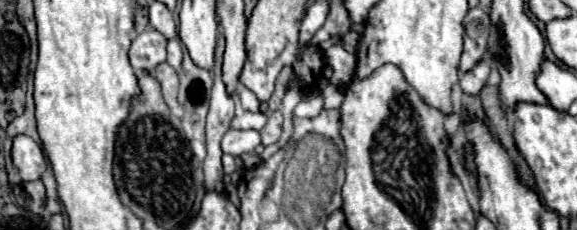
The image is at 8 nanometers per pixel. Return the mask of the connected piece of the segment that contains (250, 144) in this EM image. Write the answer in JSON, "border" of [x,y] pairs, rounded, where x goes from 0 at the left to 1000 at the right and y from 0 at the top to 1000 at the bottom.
{"border":[[[397,561],[386,596],[386,665],[397,674],[418,674],[418,665],[438,665],[442,639],[452,622],[449,570],[418,570],[418,561]]]}

